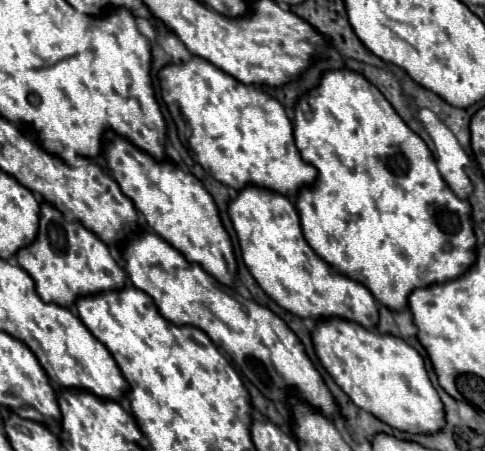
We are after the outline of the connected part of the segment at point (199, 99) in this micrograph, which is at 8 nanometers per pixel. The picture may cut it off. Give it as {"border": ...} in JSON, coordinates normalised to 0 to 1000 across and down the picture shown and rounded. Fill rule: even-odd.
{"border":[[[400,124],[392,137],[342,142],[326,160],[326,177],[334,195],[334,222],[367,284],[367,302],[400,341],[404,359],[458,408],[470,408],[487,421],[503,417],[507,408],[528,408],[557,417],[573,430],[610,430],[623,412],[647,404],[652,373],[623,355],[606,319],[598,262],[590,257],[581,231],[544,200],[520,186],[491,182],[487,173],[470,169],[429,133],[416,133],[412,124]]]}

